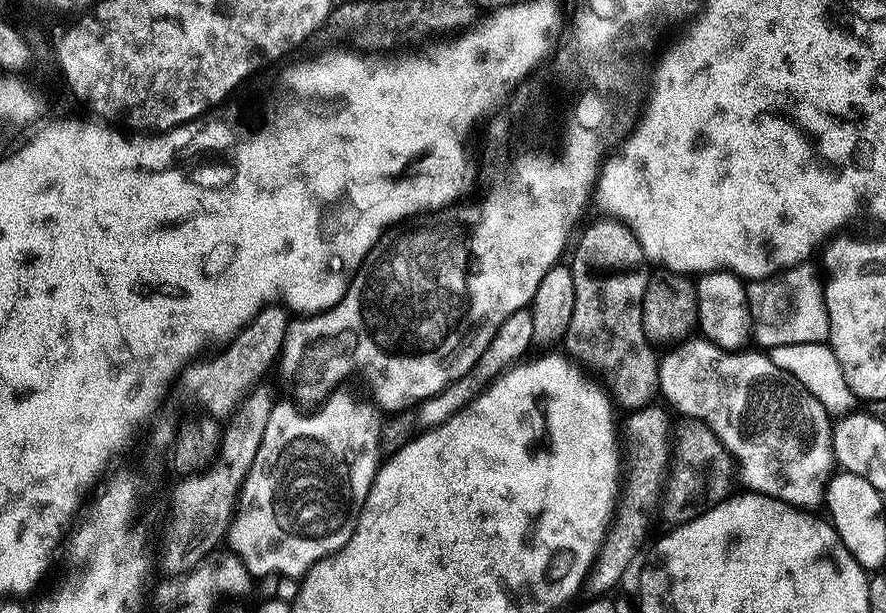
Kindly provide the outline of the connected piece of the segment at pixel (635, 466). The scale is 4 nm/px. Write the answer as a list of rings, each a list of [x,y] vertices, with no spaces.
[[[653,402],[647,408],[638,408],[627,413],[626,477],[622,484],[622,497],[614,514],[614,523],[586,581],[587,591],[592,591],[592,594],[608,594],[627,574],[628,567],[635,562],[636,555],[648,536],[652,511],[659,500],[661,503],[662,493],[670,476],[670,424],[668,428],[669,409],[659,408],[658,405],[659,403]]]

